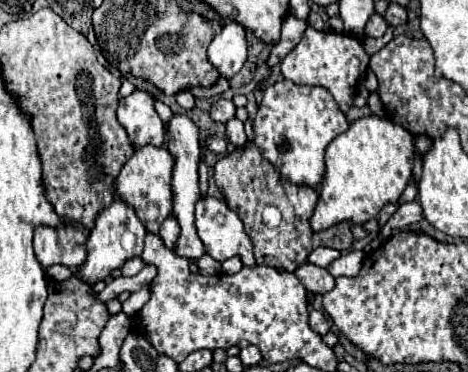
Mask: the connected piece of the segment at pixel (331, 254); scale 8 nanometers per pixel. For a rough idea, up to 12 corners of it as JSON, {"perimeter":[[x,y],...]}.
{"perimeter":[[317,247],[307,257],[317,267],[329,267],[341,253],[329,247]]}

